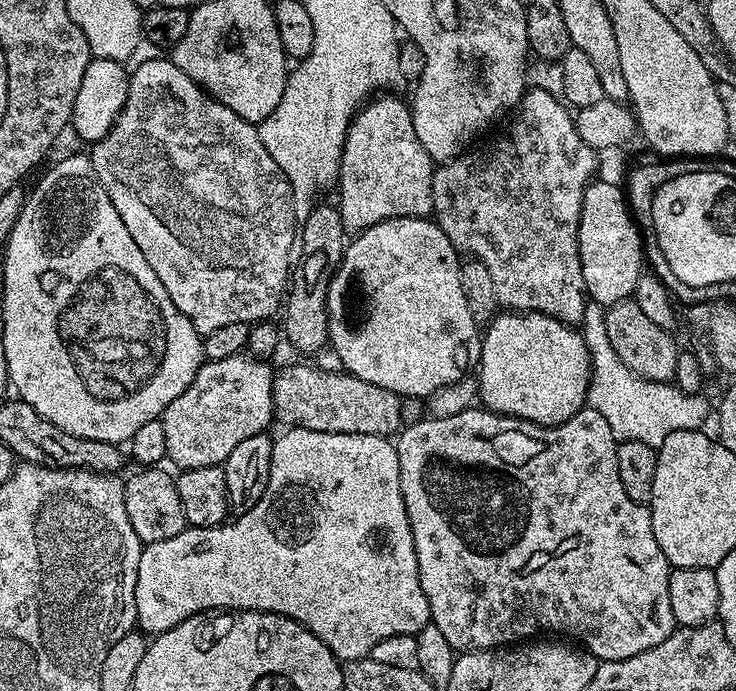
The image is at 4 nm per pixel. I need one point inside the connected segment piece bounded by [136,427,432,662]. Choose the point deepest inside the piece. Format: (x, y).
(329, 545)

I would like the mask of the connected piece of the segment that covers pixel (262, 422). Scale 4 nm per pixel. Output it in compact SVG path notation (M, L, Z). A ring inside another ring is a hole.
M237 354L221 360L210 360L201 364L194 382L166 406L163 414L166 430L167 459L177 464L177 469L201 468L202 466L223 465L230 453L246 438L254 438L259 432L267 433L268 423L273 423L272 378L274 368L271 363L255 359L247 354Z

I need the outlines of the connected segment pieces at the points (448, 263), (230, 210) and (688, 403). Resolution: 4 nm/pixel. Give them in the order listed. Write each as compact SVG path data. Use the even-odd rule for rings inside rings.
M423 216L390 218L386 222L378 222L366 230L355 233L345 243L340 264L336 267L336 273L333 274L328 287L328 344L336 351L336 356L340 359L339 367L349 376L362 378L362 382L374 382L374 386L382 386L401 398L407 398L407 396L427 398L438 390L442 390L442 386L450 386L461 380L463 376L469 375L480 363L482 332L470 314L470 306L466 306L466 294L462 294L461 263L461 253L457 252L450 238L446 238L444 231L432 218Z
M161 58L144 62L138 70L130 73L126 106L118 114L110 134L95 141L91 148L90 159L94 166L94 174L98 182L102 182L106 194L110 194L110 202L114 202L114 210L118 210L122 222L126 222L130 238L138 242L138 250L142 250L142 255L146 258L146 262L150 262L154 274L158 274L158 282L166 286L170 302L174 302L174 306L178 306L178 310L182 310L186 318L190 318L197 332L207 334L222 326L231 326L233 322L242 322L251 326L258 320L266 320L277 315L290 284L290 269L294 264L294 249L298 244L298 216L296 220L298 200L284 171L280 169L278 162L274 162L274 158L270 158L270 150L262 146L257 125L238 118L234 110L222 106L222 102L209 96L189 76L182 74L182 70L174 66L172 59Z
M589 302L586 306L586 314L582 325L584 341L590 350L592 359L592 379L588 383L587 407L598 410L602 418L606 418L606 423L610 425L610 430L616 436L617 441L629 440L630 442L646 442L646 446L660 448L674 430L700 430L705 427L708 420L708 400L707 395L701 394L691 396L676 387L675 383L654 382L634 374L622 358L618 358L618 353L614 351L614 346L610 342L610 334L606 330L606 308L603 304Z

